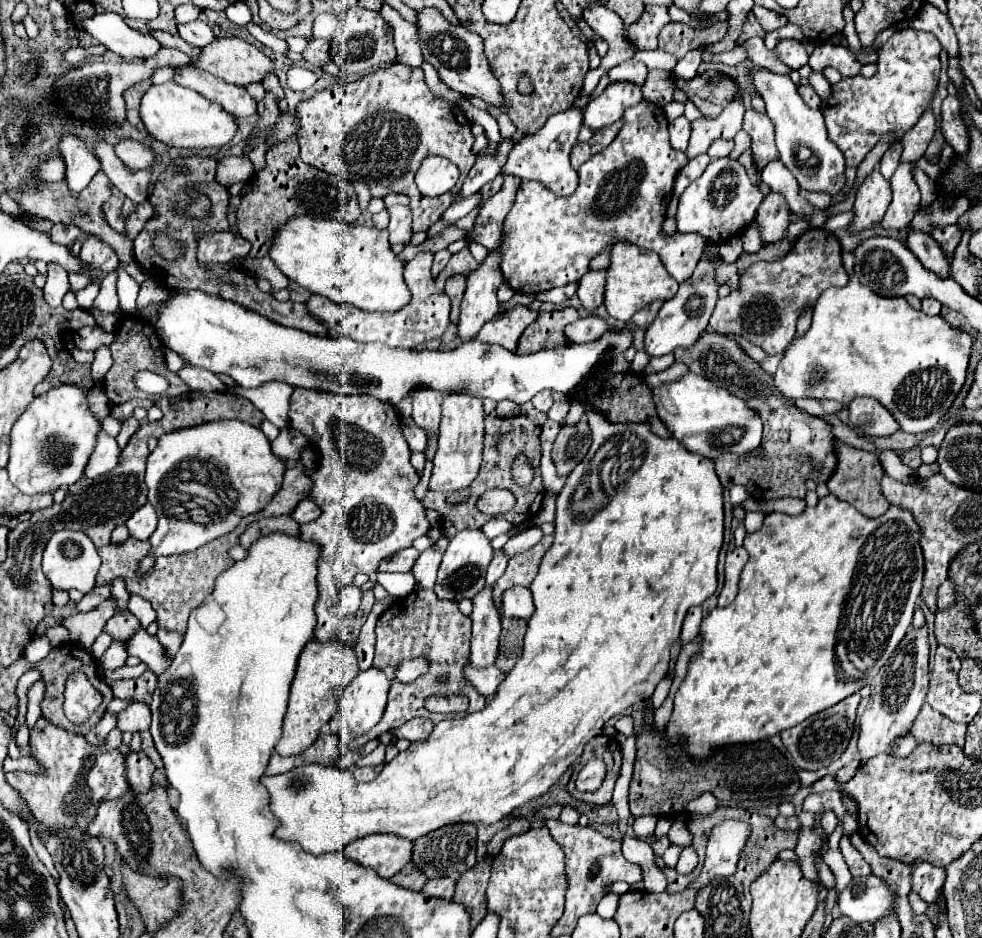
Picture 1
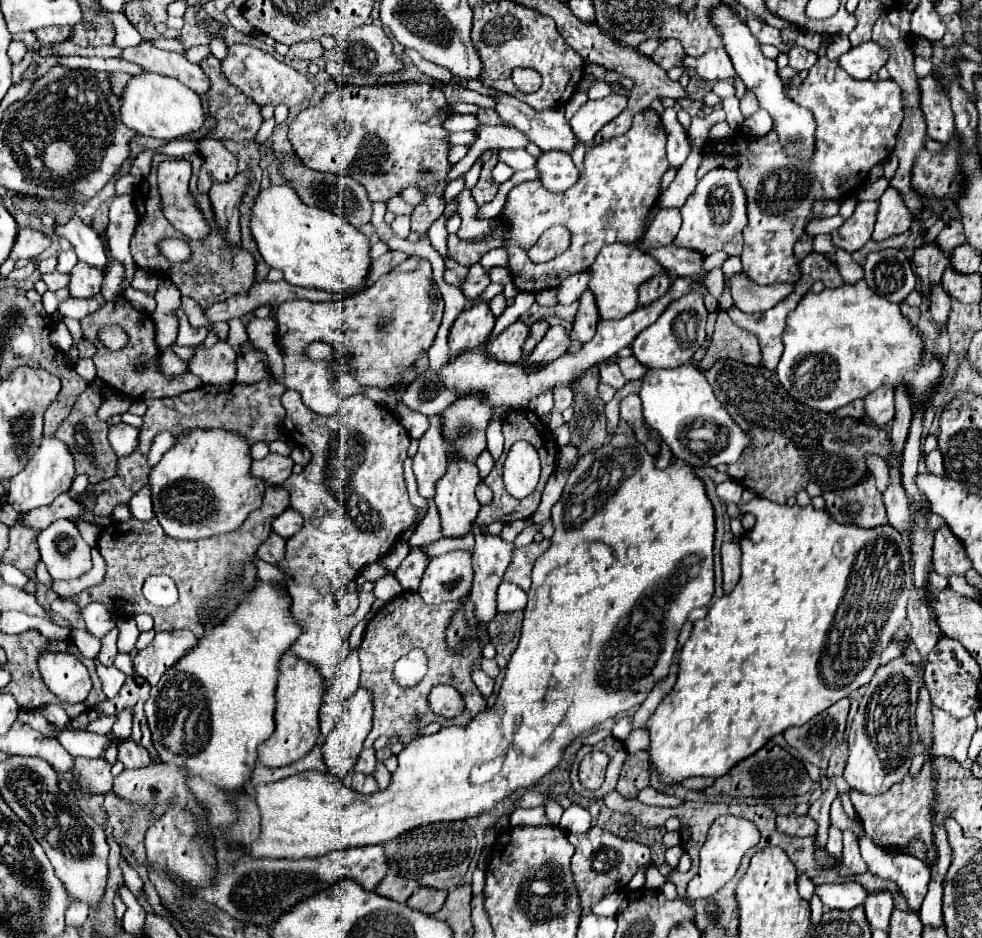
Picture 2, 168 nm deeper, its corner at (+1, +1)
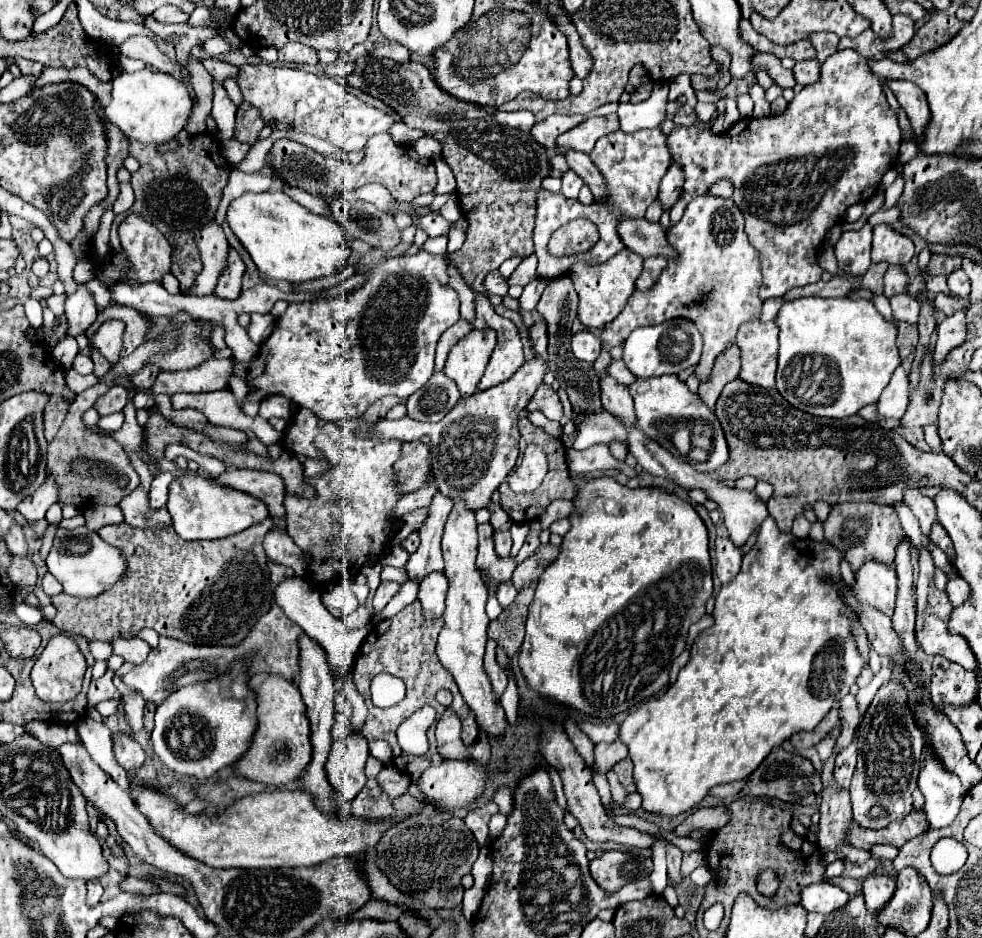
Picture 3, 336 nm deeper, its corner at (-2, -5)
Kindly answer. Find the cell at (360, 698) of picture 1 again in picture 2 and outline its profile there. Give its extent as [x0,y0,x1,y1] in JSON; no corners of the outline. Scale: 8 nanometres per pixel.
[323,688,373,780]

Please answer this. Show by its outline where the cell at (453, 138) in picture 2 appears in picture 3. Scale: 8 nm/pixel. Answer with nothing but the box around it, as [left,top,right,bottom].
[412,136,442,160]

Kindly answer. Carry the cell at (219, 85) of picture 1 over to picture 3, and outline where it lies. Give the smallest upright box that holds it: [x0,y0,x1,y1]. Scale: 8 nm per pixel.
[120,36,174,74]

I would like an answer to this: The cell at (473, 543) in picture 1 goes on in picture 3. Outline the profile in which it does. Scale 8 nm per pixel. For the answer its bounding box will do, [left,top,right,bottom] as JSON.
[418,572,448,618]

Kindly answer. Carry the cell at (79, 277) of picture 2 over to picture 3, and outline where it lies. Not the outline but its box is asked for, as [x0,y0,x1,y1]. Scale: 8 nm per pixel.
[66,284,98,334]

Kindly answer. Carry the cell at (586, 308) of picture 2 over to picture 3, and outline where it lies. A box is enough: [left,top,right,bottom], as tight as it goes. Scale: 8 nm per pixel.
[572,328,602,364]

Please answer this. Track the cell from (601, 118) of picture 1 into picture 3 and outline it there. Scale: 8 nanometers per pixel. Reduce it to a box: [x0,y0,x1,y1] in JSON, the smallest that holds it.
[556,114,620,154]

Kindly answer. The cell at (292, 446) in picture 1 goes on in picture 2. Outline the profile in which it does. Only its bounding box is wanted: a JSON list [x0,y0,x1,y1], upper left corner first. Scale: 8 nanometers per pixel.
[251,454,293,486]

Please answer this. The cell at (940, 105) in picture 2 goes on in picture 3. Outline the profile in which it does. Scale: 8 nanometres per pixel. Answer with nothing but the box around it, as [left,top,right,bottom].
[890,80,930,138]

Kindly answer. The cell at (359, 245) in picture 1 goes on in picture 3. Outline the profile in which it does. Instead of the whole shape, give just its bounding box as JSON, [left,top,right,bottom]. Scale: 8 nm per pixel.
[228,192,352,282]

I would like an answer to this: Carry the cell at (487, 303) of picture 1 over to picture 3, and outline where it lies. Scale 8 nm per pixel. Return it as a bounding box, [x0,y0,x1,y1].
[444,328,497,396]

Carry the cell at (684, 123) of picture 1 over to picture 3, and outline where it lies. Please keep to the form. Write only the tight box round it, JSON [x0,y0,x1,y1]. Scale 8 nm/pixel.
[658,162,684,208]

